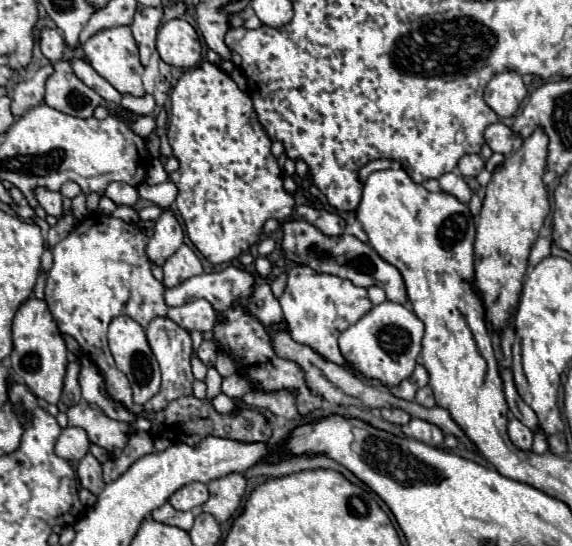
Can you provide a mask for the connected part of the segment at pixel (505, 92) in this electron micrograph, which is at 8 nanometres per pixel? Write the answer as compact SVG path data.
M501 72L491 78L485 88L485 102L501 116L513 116L523 98L527 96L527 86L517 72Z

